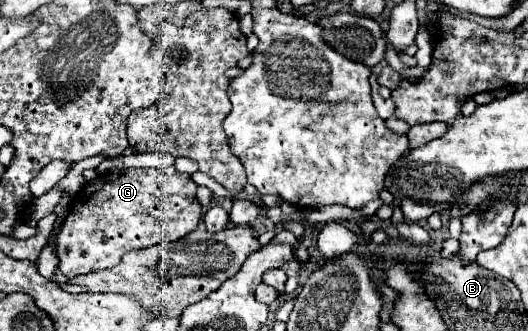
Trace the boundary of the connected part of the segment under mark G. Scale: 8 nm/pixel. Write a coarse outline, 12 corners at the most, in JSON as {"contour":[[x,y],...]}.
{"contour":[[169,168],[103,172],[57,238],[67,278],[175,242],[201,218]]}

